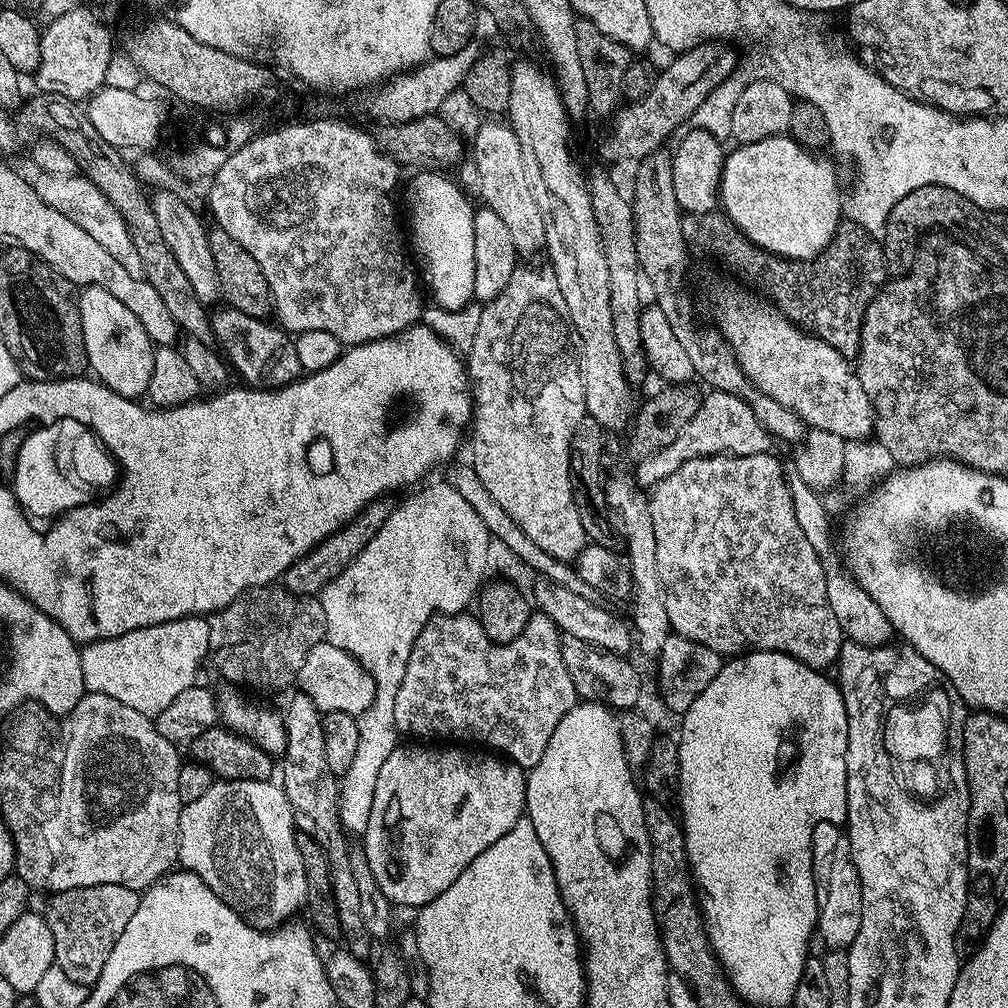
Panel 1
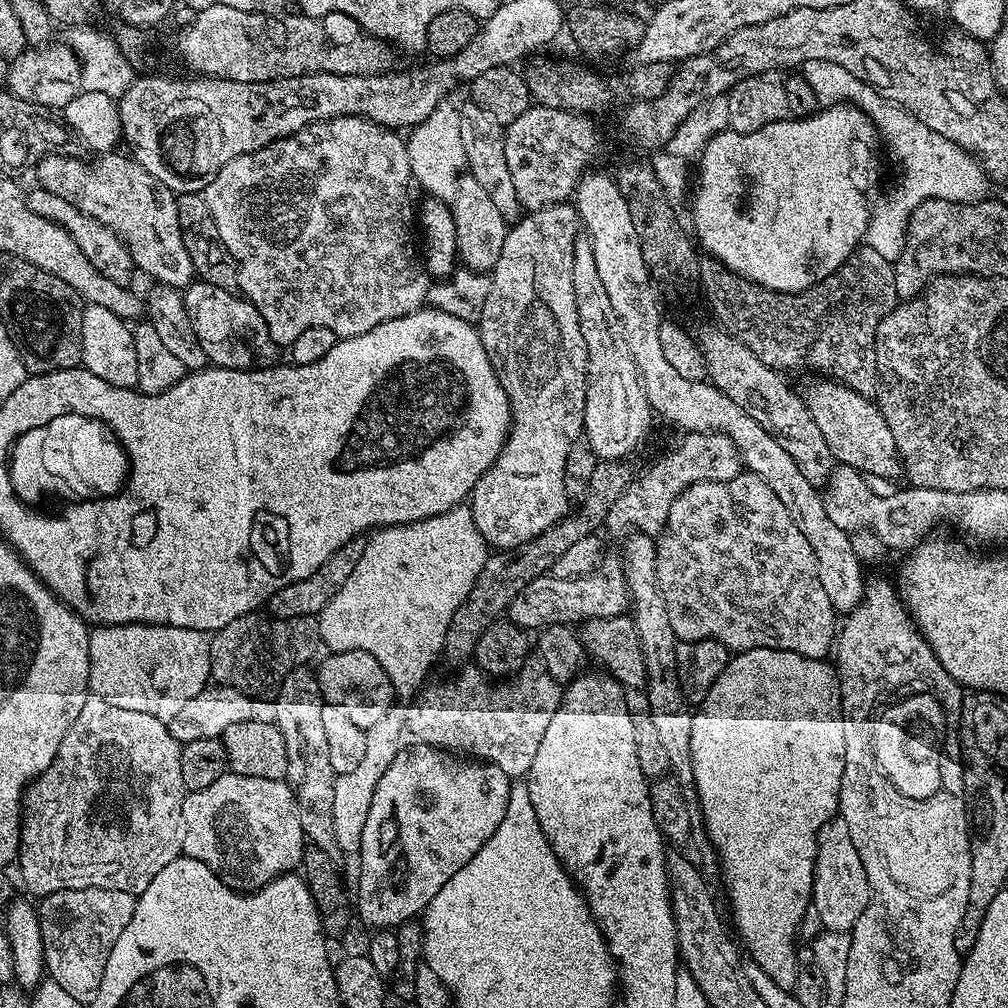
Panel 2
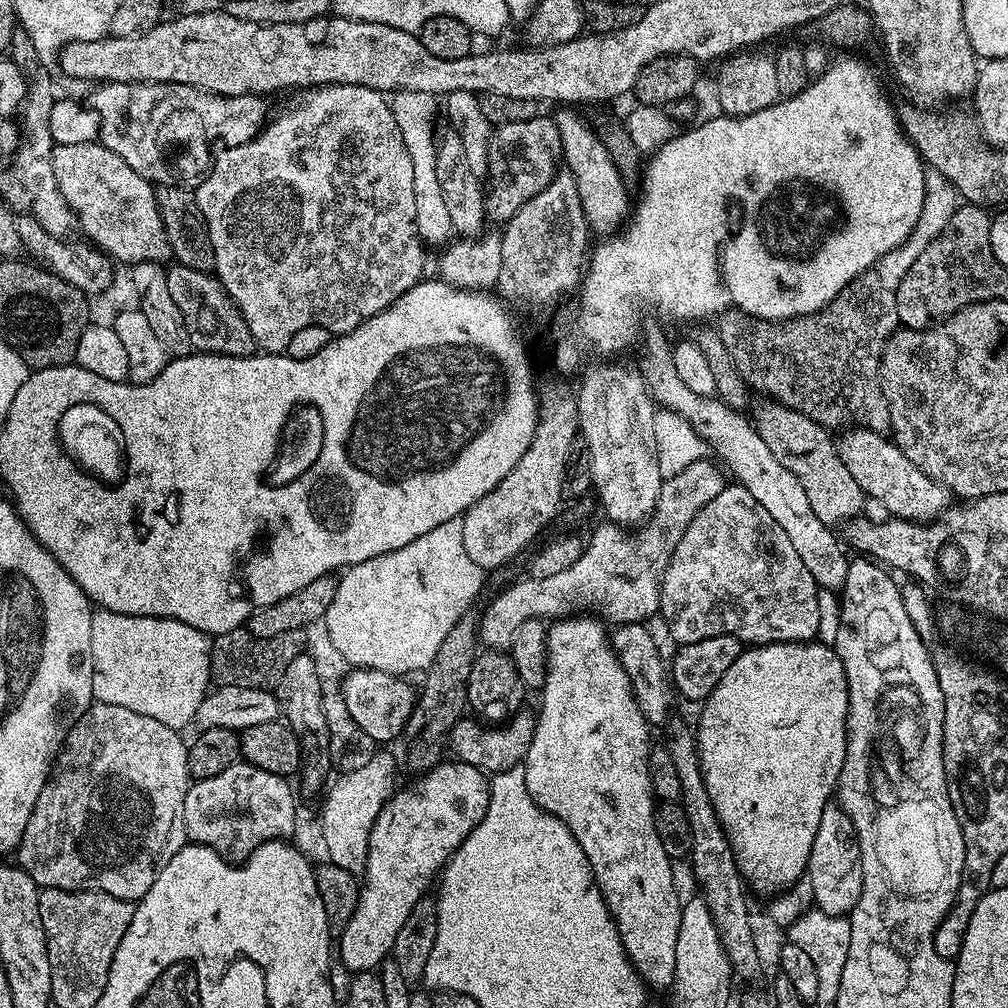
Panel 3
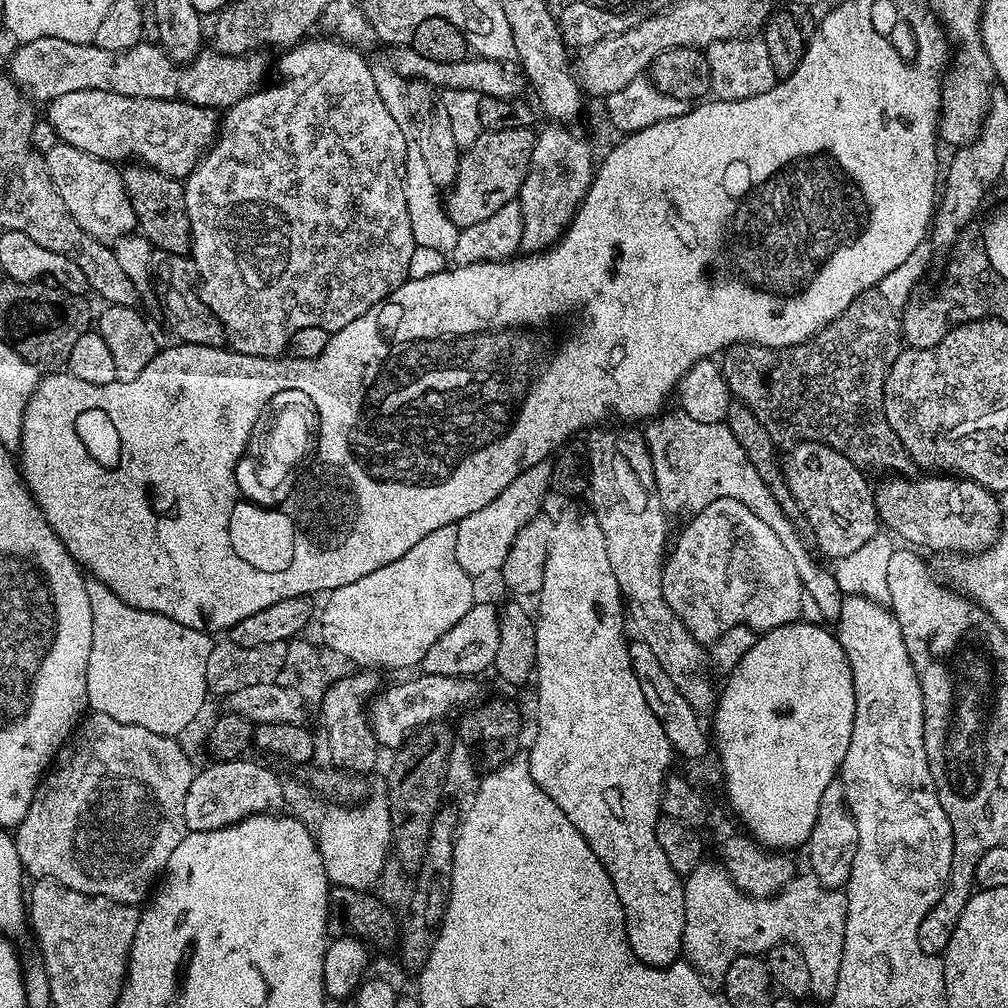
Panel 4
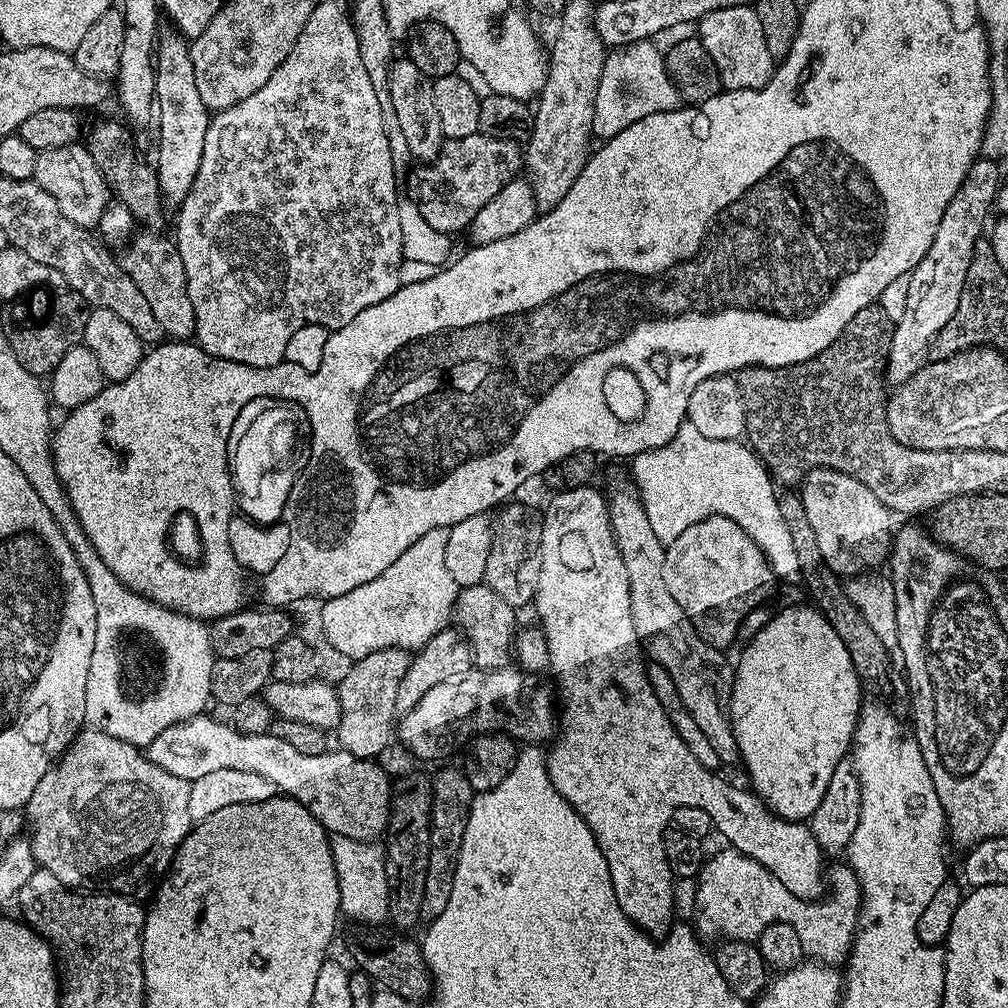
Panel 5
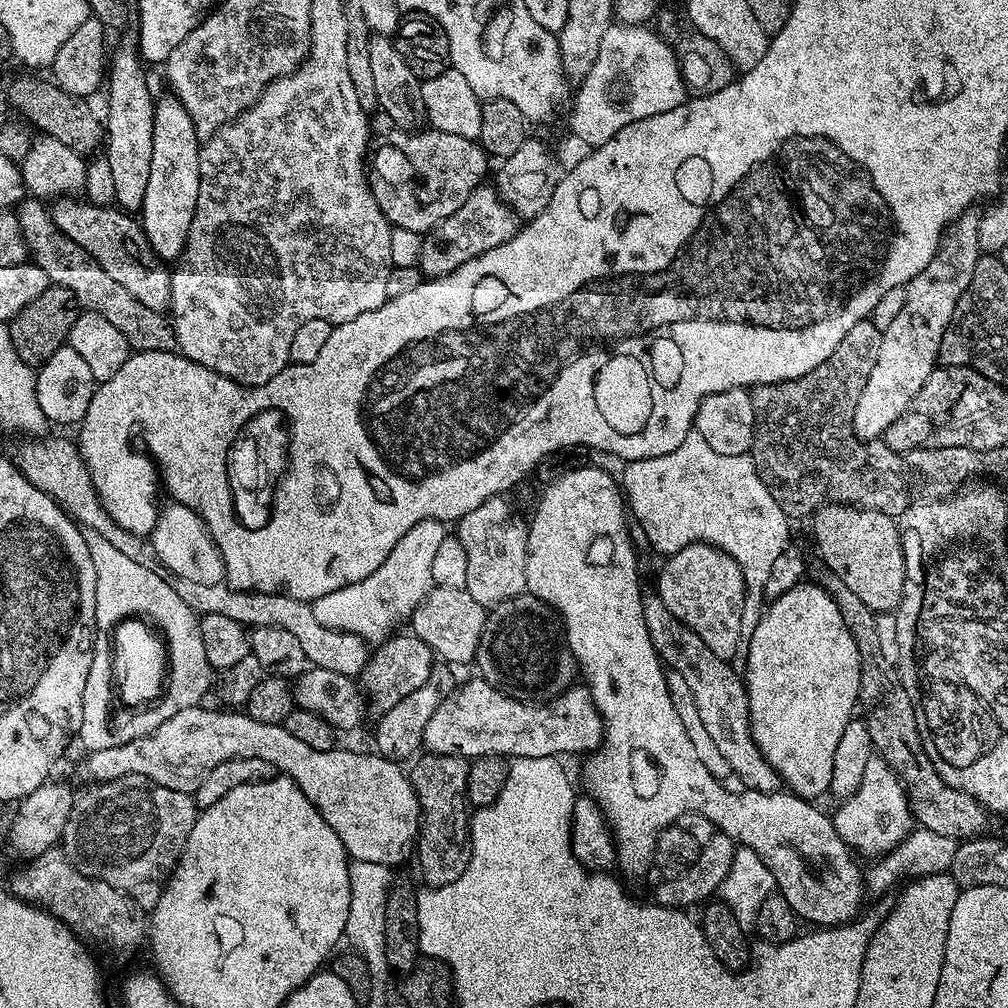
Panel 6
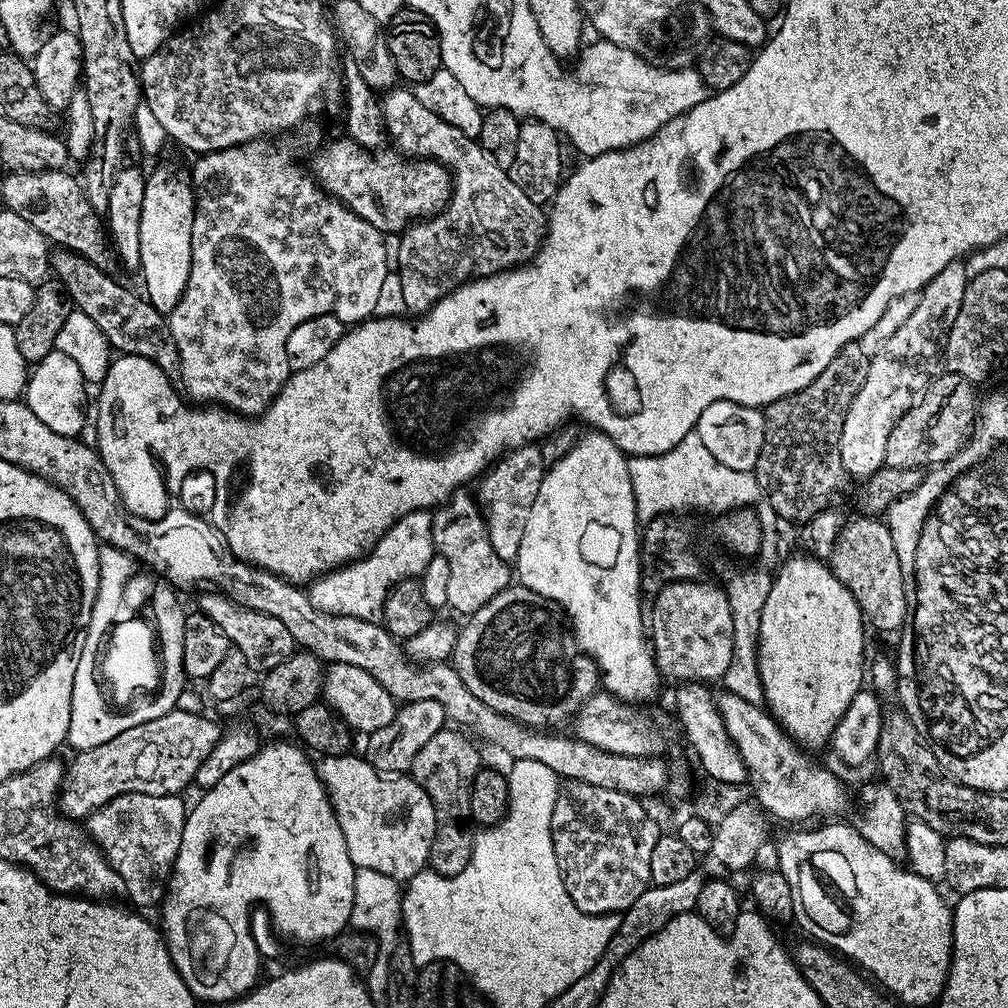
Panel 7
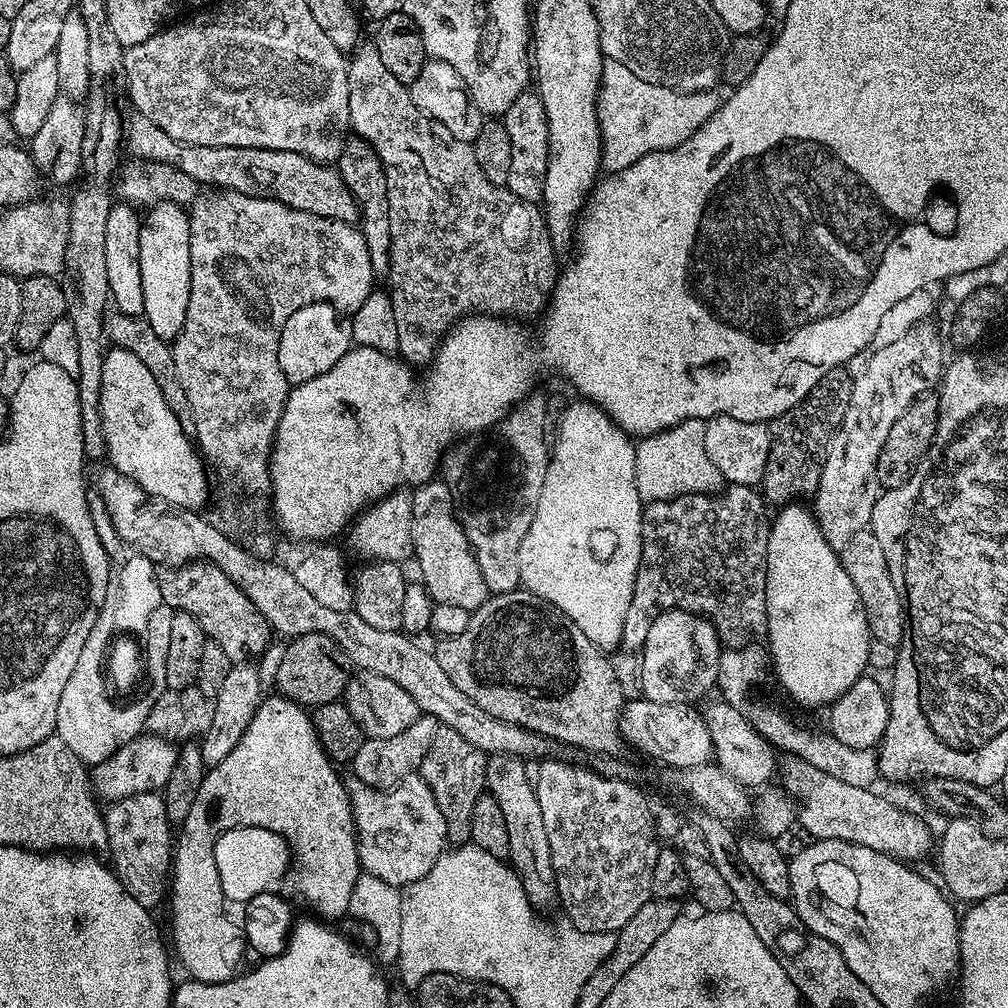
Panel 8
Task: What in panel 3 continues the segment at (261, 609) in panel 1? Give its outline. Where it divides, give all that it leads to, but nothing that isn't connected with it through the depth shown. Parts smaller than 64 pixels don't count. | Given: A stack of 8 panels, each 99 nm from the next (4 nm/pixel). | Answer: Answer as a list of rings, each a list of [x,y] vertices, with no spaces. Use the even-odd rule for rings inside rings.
[[[244,630],[227,632],[211,641],[212,670],[210,676],[217,685],[250,686],[272,690],[282,678],[282,670],[286,670],[288,663],[301,655],[301,652],[299,642],[290,632],[278,638],[266,638],[265,640],[255,640]]]

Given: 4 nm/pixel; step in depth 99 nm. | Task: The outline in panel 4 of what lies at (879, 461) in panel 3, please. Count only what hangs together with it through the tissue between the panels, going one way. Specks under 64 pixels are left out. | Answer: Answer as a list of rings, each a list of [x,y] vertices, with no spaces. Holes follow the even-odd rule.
[[[896,474],[891,478],[884,478],[884,480],[879,485],[875,485],[874,491],[876,493],[876,515],[878,517],[879,523],[883,525],[889,533],[895,534],[899,539],[903,541],[905,545],[915,546],[917,549],[925,550],[924,548],[929,548],[932,552],[964,552],[960,554],[979,554],[985,552],[985,550],[992,545],[994,541],[1000,536],[1000,523],[1002,522],[1002,514],[1000,513],[1000,502],[997,493],[991,492],[988,488],[984,488],[978,482],[973,480],[961,480],[954,476],[949,476],[947,474],[924,474],[921,475],[921,480],[908,480],[907,475]]]

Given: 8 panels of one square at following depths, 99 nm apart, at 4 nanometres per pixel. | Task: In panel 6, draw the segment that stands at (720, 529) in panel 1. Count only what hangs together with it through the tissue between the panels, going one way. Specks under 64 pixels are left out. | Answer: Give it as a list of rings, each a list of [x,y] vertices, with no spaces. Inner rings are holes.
[[[691,544],[667,557],[663,563],[655,591],[670,614],[694,630],[718,658],[731,661],[736,654],[746,599],[744,575],[736,559],[713,544]]]

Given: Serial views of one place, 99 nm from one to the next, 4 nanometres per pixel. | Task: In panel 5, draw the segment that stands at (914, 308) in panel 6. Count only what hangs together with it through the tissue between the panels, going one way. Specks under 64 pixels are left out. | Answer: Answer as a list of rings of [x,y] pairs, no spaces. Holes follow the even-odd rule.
[[[978,158],[970,166],[962,186],[950,198],[950,206],[938,222],[938,231],[934,233],[934,242],[930,250],[914,266],[908,276],[906,290],[906,310],[902,318],[894,322],[892,341],[888,351],[886,380],[889,385],[898,386],[906,382],[928,360],[928,349],[932,340],[954,318],[962,290],[966,286],[966,274],[974,256],[974,246],[982,239],[983,230],[989,223],[990,215],[996,203],[996,191],[1002,179],[1001,165],[995,160]],[[985,223],[985,224],[984,224]]]

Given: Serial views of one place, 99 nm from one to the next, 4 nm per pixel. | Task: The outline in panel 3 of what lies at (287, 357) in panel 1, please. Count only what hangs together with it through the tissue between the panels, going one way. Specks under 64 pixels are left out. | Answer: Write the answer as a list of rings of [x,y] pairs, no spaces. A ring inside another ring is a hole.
[[[173,263],[167,269],[170,298],[184,315],[189,345],[196,352],[214,352],[222,356],[247,356],[253,351],[254,341],[236,305],[229,300],[215,275],[184,264]]]

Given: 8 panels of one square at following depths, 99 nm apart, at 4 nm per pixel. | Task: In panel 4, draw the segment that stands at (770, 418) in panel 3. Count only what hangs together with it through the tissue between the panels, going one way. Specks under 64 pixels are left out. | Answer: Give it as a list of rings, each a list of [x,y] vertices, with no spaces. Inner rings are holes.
[[[813,440],[791,445],[782,467],[790,493],[797,500],[806,524],[812,527],[816,544],[832,562],[859,550],[878,531],[876,493],[865,473],[838,450]]]

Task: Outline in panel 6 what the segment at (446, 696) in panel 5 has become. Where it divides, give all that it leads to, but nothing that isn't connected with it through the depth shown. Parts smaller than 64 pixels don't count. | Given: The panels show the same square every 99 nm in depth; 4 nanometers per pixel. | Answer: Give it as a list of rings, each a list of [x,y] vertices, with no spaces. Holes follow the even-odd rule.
[[[482,678],[468,680],[453,688],[452,693],[434,710],[434,718],[426,722],[423,747],[434,755],[456,755],[465,758],[478,756],[503,756],[505,758],[546,758],[563,757],[563,752],[584,752],[591,754],[604,741],[604,719],[594,706],[594,698],[587,687],[573,686],[561,696],[547,702],[529,702],[517,698],[496,687],[487,684]]]

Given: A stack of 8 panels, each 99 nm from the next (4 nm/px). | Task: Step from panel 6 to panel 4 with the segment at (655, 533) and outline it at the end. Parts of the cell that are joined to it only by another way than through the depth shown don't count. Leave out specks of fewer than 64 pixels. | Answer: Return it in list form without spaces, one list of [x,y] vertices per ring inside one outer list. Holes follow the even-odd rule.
[[[682,410],[675,411],[665,411],[655,417],[645,427],[649,428],[643,429],[642,432],[644,439],[648,441],[654,478],[665,509],[669,513],[688,511],[688,514],[695,514],[710,506],[710,502],[722,498],[734,498],[742,502],[747,508],[754,510],[754,514],[758,514],[758,518],[762,518],[762,522],[766,522],[766,526],[770,526],[770,530],[778,534],[778,542],[786,546],[786,554],[790,554],[794,570],[798,570],[798,578],[804,583],[807,599],[811,603],[813,600],[820,611],[819,619],[835,622],[842,614],[842,602],[846,593],[839,588],[832,570],[819,568],[812,561],[811,554],[804,549],[804,544],[796,533],[797,525],[788,520],[786,514],[779,509],[778,502],[774,500],[762,479],[758,478],[757,471],[747,460],[747,454],[743,452],[734,434],[724,422],[698,422],[698,418],[690,418],[690,414]]]

